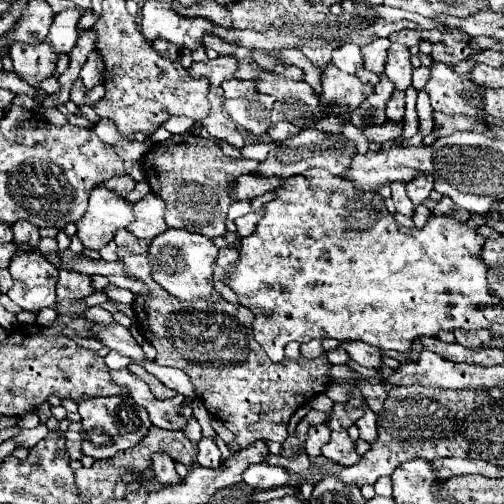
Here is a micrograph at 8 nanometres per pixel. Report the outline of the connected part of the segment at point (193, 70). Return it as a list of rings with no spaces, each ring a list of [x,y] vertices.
[[[219,56],[215,60],[205,62],[193,62],[189,68],[191,78],[207,78],[211,86],[219,86],[223,80],[235,78],[237,72],[237,60],[233,56]]]

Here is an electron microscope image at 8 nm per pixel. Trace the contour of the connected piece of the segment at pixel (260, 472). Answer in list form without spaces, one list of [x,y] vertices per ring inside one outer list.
[[[251,464],[243,474],[243,482],[255,490],[271,490],[285,486],[289,482],[289,474],[281,466]]]

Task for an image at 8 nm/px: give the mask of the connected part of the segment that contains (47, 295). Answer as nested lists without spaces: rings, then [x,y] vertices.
[[[19,252],[9,272],[13,276],[13,286],[7,296],[21,308],[37,312],[57,302],[55,286],[59,270],[39,252]]]

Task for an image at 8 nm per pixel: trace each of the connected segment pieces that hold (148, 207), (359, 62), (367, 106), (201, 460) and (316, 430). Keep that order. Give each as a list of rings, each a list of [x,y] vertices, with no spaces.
[[[147,194],[143,200],[133,204],[135,220],[133,220],[133,224],[127,226],[127,230],[137,238],[153,240],[157,234],[167,230],[163,210],[165,210],[163,200],[155,194]]]
[[[345,44],[337,50],[337,66],[345,72],[357,72],[357,66],[363,66],[363,56],[361,56],[361,48],[355,44]]]
[[[379,76],[381,82],[375,86],[373,94],[359,104],[359,108],[355,108],[355,112],[351,112],[351,124],[359,126],[359,128],[367,128],[367,126],[381,126],[387,122],[385,116],[385,108],[389,98],[393,96],[393,86],[387,80],[387,76]]]
[[[201,438],[201,442],[197,444],[197,464],[205,466],[205,468],[219,468],[221,452],[219,452],[215,440]]]
[[[317,424],[311,426],[307,432],[307,442],[305,442],[305,450],[309,456],[319,456],[321,454],[321,446],[327,444],[331,430],[325,424]]]

